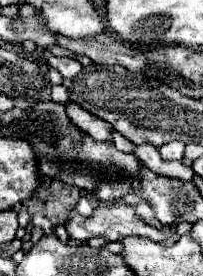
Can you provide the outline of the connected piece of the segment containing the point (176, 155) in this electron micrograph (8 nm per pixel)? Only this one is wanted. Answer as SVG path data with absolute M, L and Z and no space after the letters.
M171 141L163 147L159 147L159 153L161 153L163 161L181 161L183 159L183 149L185 149L185 145L181 141Z

